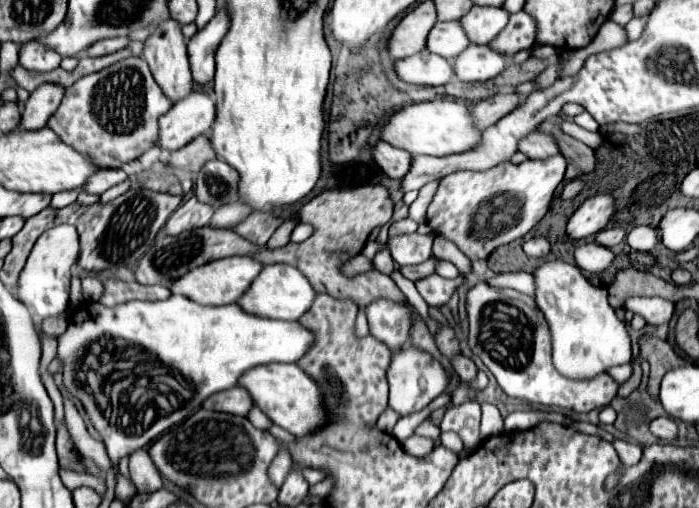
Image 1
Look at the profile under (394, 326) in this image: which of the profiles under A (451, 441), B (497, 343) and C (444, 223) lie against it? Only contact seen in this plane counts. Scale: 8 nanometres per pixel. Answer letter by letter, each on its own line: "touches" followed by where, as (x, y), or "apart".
A: apart
B: apart
C: apart

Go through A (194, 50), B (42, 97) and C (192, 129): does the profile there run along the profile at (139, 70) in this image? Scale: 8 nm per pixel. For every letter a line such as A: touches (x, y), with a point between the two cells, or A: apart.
A: apart
B: touches (57, 107)
C: touches (158, 123)

